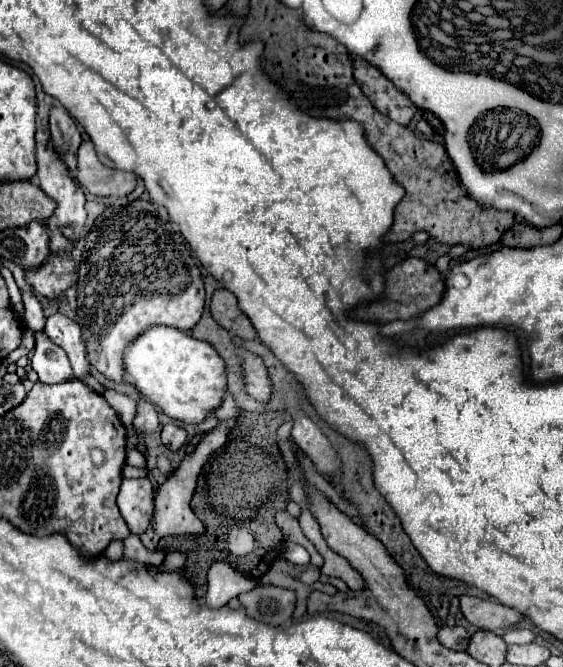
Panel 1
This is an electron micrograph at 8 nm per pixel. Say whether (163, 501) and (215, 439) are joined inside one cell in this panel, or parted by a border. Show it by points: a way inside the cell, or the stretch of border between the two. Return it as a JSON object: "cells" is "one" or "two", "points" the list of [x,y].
{"cells":"one","points":[[189,471]]}

